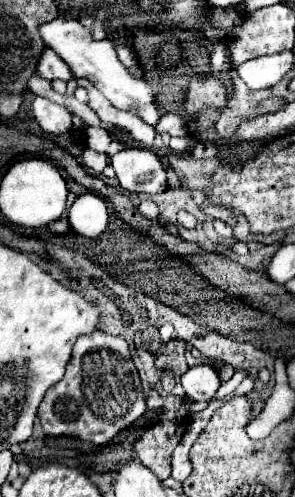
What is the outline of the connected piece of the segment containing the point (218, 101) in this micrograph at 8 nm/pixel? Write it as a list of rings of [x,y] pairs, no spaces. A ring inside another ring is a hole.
[[[194,77],[186,95],[184,109],[190,117],[196,117],[202,107],[224,107],[224,85],[212,77]]]

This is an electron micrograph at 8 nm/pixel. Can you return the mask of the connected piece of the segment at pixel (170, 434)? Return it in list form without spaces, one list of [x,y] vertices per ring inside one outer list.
[[[152,389],[146,397],[146,405],[150,409],[162,409],[156,425],[152,425],[136,443],[134,443],[134,453],[136,457],[150,469],[156,473],[156,477],[160,481],[166,481],[170,477],[170,457],[172,457],[172,451],[176,449],[176,445],[180,443],[184,431],[188,429],[188,407],[190,407],[190,401],[186,397],[176,397],[176,395],[158,395],[156,389]]]

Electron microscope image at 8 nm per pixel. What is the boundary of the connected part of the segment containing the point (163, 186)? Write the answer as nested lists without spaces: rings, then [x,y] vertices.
[[[124,149],[112,157],[120,185],[130,193],[158,195],[168,189],[168,177],[160,157],[148,149]]]

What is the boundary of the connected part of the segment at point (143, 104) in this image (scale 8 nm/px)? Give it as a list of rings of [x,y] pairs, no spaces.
[[[56,17],[54,21],[40,25],[40,35],[42,35],[44,43],[50,49],[54,49],[70,65],[74,77],[84,77],[92,85],[96,85],[96,89],[116,109],[132,111],[136,117],[140,117],[148,125],[156,125],[160,121],[162,113],[160,113],[160,109],[156,105],[156,91],[154,91],[154,87],[148,81],[134,77],[118,61],[112,41],[108,41],[108,39],[102,39],[102,41],[92,39],[92,29],[90,27],[84,27],[78,19],[66,19],[66,17]]]

